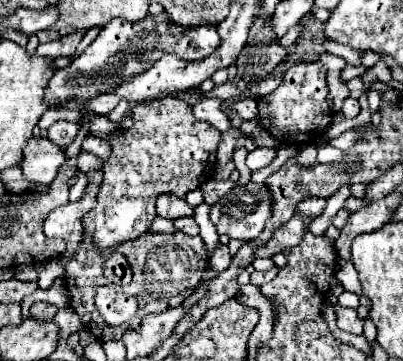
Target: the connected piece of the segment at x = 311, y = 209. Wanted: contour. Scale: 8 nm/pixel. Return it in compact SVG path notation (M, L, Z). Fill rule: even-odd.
M307 198L307 200L299 202L299 206L297 206L297 212L303 214L303 216L307 216L307 218L311 218L311 216L315 218L323 210L325 210L325 200L323 198Z

